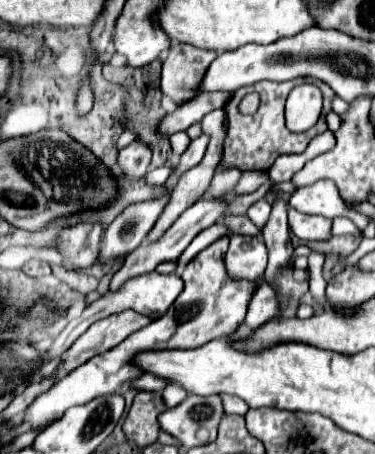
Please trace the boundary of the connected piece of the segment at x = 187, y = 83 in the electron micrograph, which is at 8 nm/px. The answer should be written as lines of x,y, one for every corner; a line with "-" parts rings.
173,44
163,60
163,94
171,96
175,102
191,100
215,56
217,52
213,50
199,50
189,44

